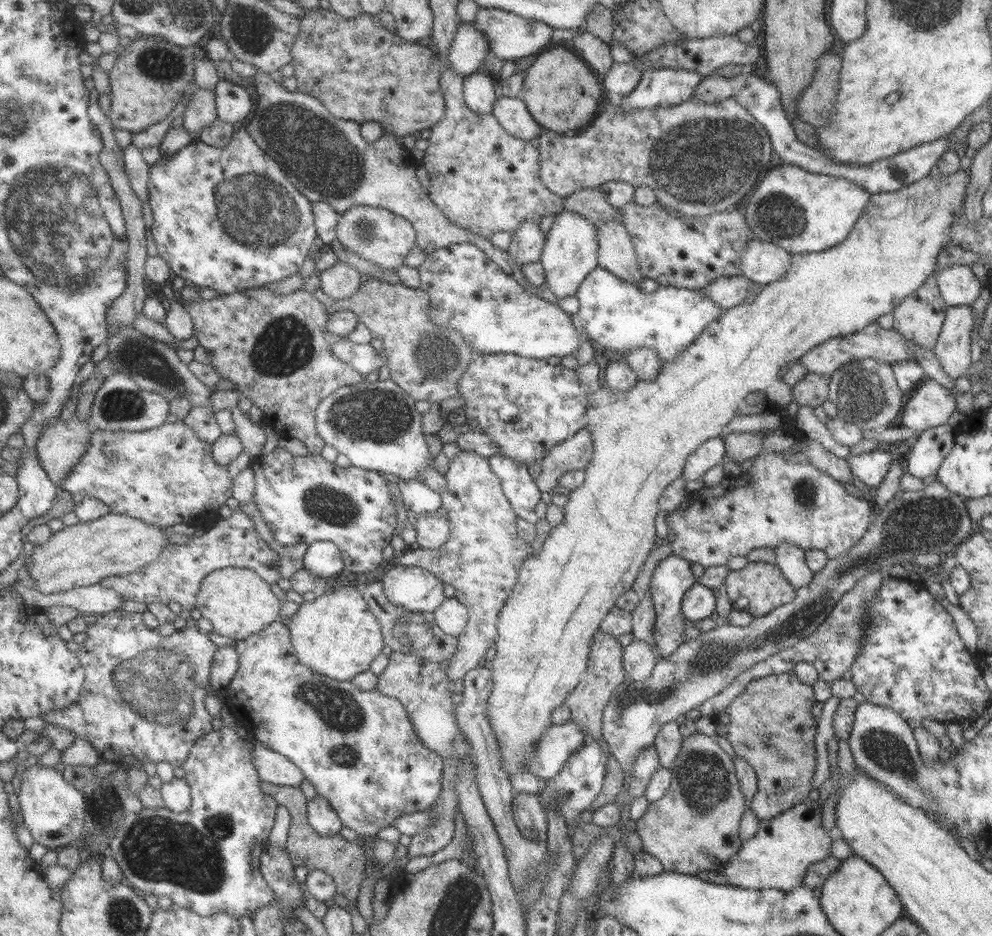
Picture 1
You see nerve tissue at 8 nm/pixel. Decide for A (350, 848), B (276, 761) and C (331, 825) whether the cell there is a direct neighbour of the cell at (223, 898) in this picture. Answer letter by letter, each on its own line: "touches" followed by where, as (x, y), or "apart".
A: touches (269, 793)
B: touches (256, 767)
C: apart

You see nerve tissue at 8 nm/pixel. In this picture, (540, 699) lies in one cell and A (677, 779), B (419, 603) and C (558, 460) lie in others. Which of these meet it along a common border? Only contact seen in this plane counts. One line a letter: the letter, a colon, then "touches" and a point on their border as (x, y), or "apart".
A: apart
B: apart
C: touches (589, 445)

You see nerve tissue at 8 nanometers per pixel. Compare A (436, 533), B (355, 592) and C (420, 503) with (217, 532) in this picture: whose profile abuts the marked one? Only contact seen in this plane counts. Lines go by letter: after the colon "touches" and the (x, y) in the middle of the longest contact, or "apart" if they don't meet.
A: apart
B: apart
C: apart

